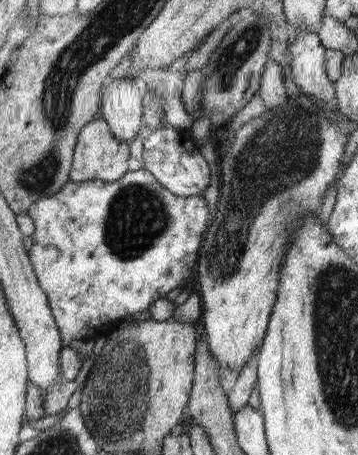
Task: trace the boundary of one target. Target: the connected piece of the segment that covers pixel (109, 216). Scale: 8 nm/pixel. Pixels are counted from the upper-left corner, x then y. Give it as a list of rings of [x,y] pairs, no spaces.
[[[140,168],[139,170],[130,169],[120,180],[112,183],[100,179],[85,181],[85,183],[69,181],[64,188],[54,195],[44,197],[34,203],[28,211],[28,215],[35,223],[35,230],[31,235],[33,245],[28,254],[33,268],[36,270],[41,288],[45,290],[49,298],[53,317],[56,319],[57,326],[60,327],[61,338],[64,339],[66,346],[69,346],[75,340],[96,341],[97,338],[107,337],[112,331],[112,327],[116,323],[124,321],[126,315],[137,317],[146,313],[154,301],[166,297],[168,292],[172,292],[176,287],[180,287],[182,283],[186,283],[194,275],[194,267],[197,267],[196,259],[200,256],[201,245],[204,243],[202,235],[205,235],[208,231],[206,227],[209,227],[208,219],[210,219],[206,201],[202,199],[202,196],[180,197],[178,194],[174,194],[169,189],[166,189],[153,174],[144,168]]]

